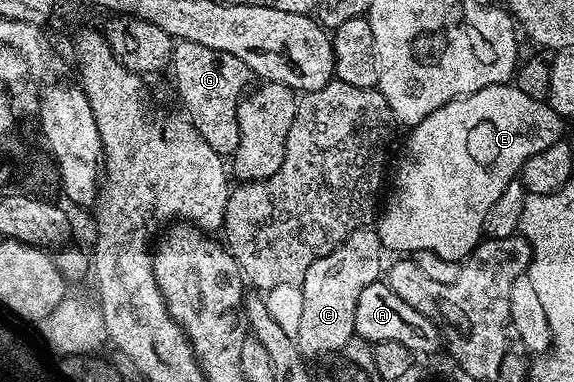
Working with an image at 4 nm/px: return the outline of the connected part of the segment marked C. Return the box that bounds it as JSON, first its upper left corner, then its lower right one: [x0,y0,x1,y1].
[299,226,379,356]

